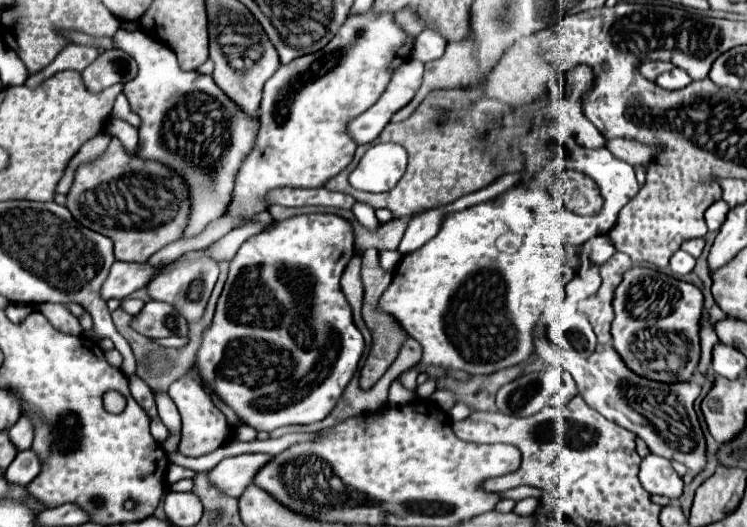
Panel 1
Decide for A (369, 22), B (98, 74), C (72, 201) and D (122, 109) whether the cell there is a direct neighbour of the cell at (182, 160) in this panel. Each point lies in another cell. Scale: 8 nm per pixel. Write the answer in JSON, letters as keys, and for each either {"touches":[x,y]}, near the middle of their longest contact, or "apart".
{"A":{"touches":[233,187]},"B":{"touches":[133,60]},"C":{"touches":[181,180]},"D":{"touches":[133,110]}}

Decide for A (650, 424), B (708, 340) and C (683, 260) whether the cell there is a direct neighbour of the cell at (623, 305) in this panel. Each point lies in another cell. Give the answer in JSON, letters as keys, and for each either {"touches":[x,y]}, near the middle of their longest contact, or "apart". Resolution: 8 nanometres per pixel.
{"A":{"touches":[642,374]},"B":{"touches":[700,345]},"C":{"touches":[674,275]}}

